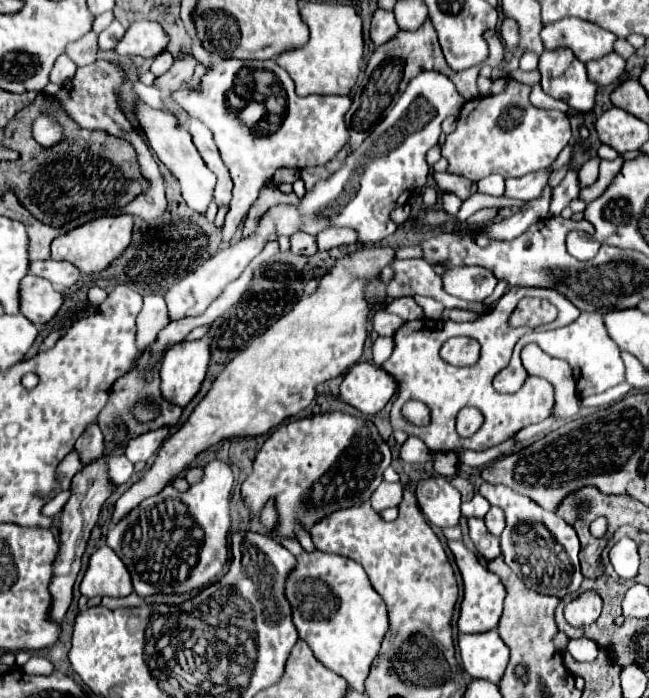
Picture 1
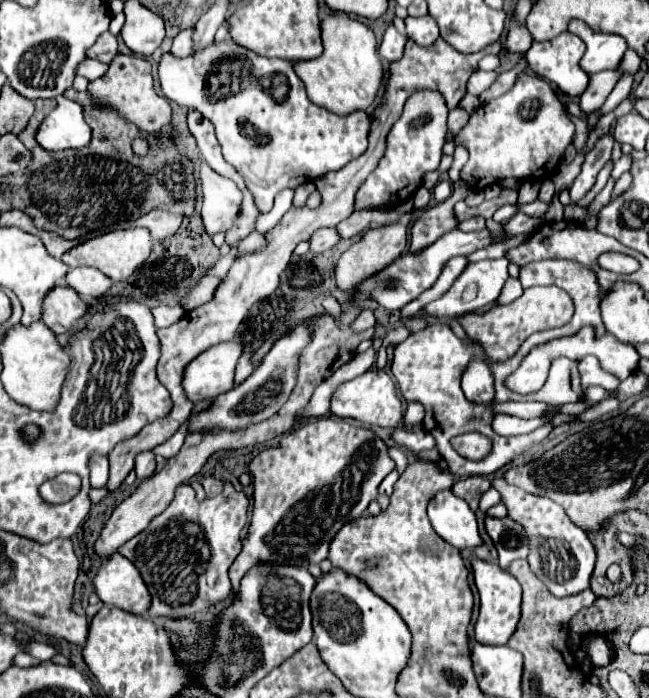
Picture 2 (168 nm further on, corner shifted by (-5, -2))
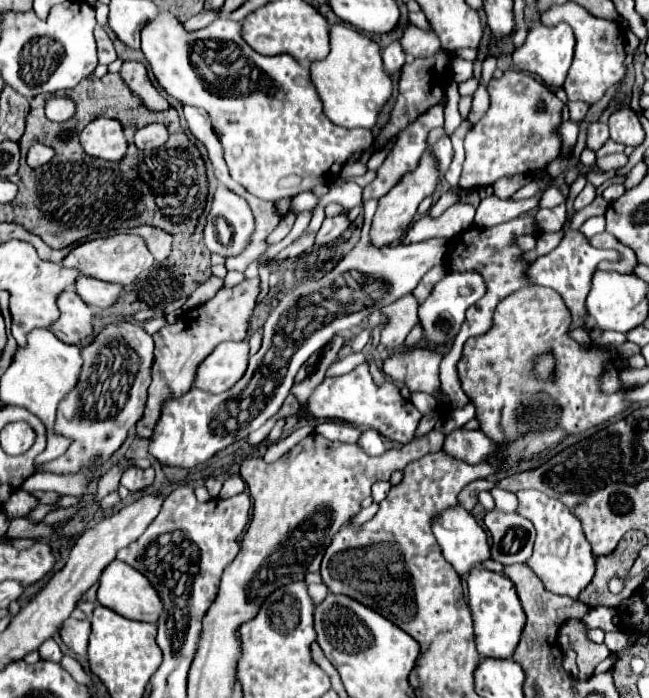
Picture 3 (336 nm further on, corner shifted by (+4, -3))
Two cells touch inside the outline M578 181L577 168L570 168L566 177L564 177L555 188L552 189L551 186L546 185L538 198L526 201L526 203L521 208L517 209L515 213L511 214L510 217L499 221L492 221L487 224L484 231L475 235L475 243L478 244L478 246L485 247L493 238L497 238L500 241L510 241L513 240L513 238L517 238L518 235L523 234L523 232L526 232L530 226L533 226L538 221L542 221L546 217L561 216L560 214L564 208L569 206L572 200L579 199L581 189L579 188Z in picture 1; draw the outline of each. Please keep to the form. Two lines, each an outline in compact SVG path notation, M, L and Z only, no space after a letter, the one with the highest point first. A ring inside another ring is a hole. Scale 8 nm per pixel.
M570 168L561 182L553 188L551 195L551 207L549 217L561 216L560 214L569 206L572 200L579 199L580 191L577 179L577 168Z
M546 185L538 198L526 201L526 203L510 217L487 224L484 231L475 235L475 243L485 247L493 238L500 241L510 241L518 235L526 232L536 222L549 217L551 207L552 187Z

